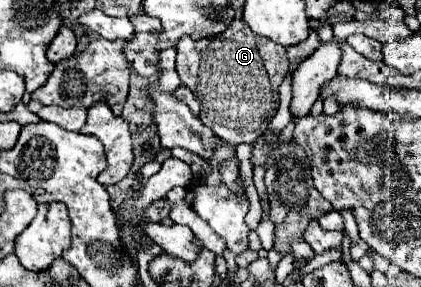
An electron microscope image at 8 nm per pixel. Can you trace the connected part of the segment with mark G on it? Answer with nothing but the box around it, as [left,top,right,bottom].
[176,21,288,145]

